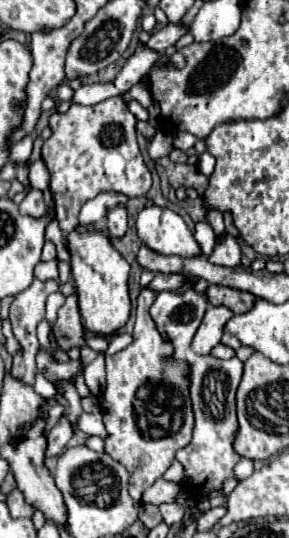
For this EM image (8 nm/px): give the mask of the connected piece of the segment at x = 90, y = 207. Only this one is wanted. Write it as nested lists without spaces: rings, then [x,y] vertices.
[[[101,193],[93,199],[89,199],[83,207],[81,207],[81,213],[79,213],[79,223],[99,223],[103,221],[105,213],[109,207],[117,205],[117,203],[125,203],[127,197],[121,195],[121,193]]]

